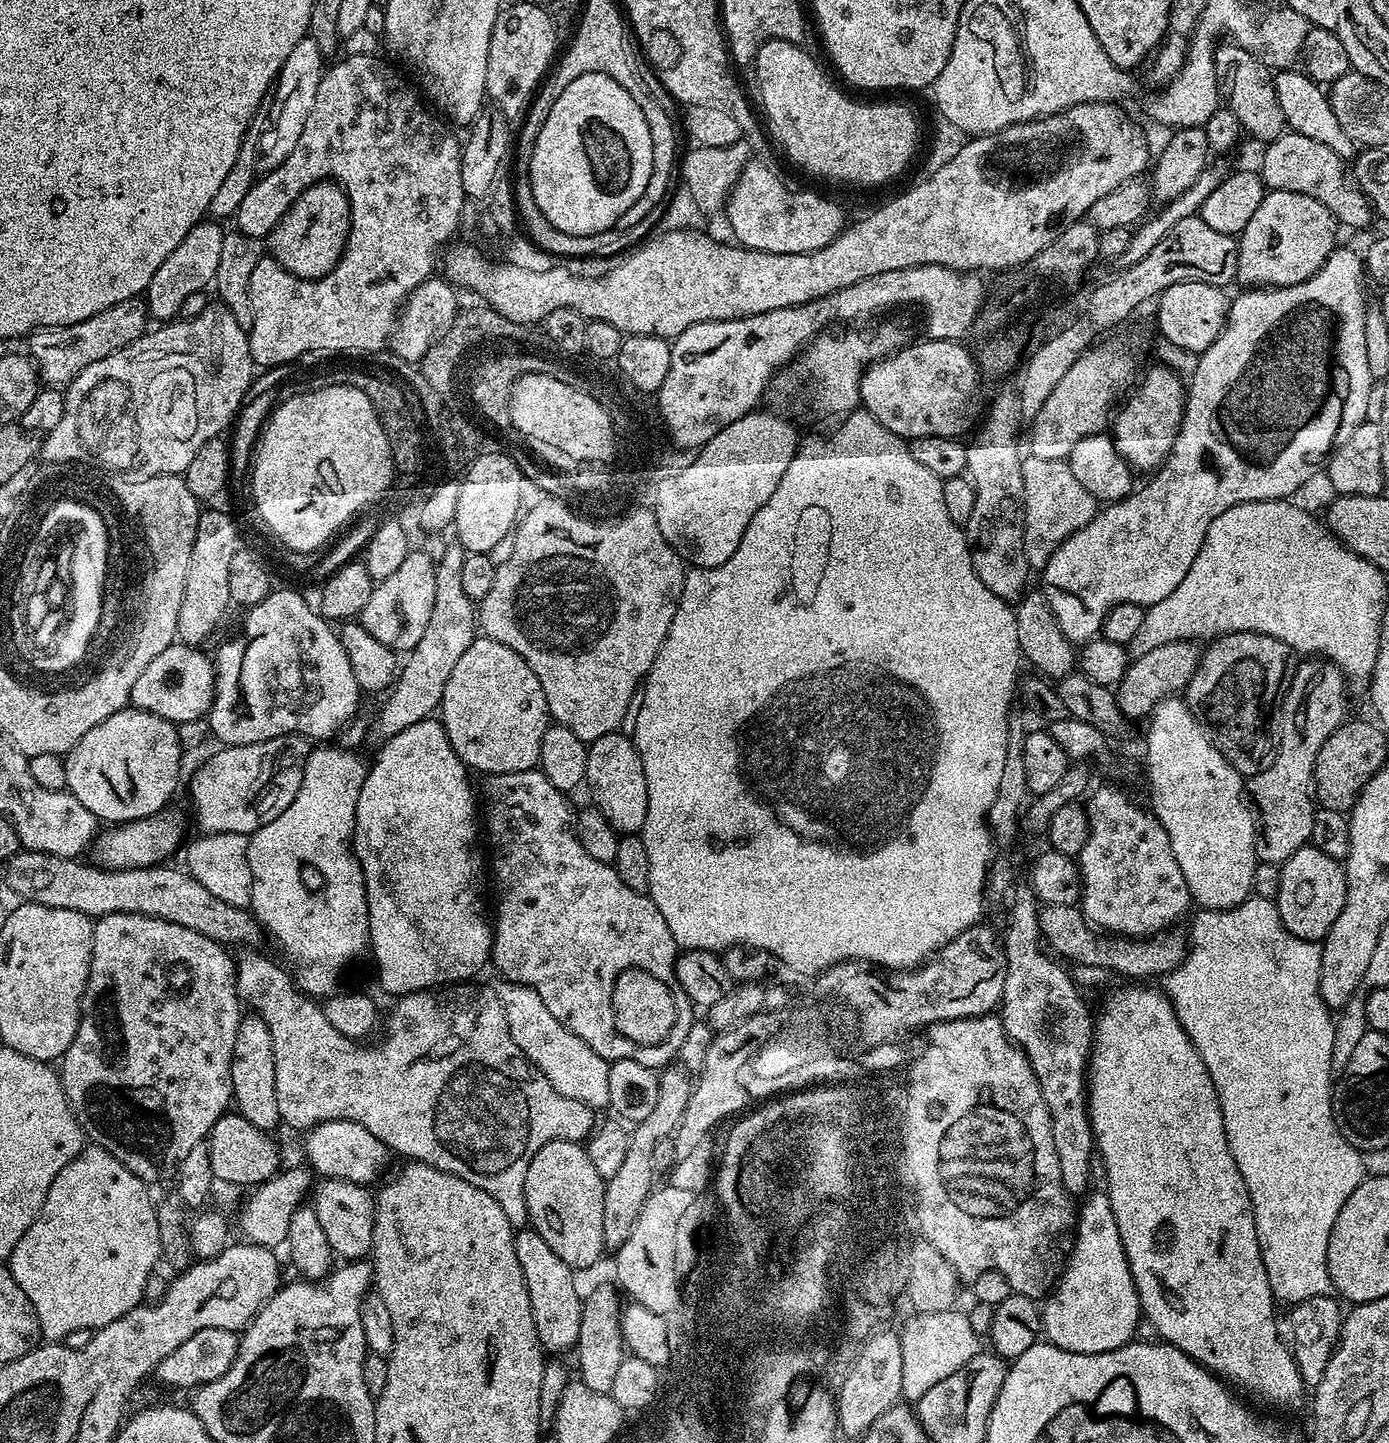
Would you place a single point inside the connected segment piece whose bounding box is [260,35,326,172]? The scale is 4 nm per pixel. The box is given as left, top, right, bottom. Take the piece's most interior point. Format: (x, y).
(299, 78)

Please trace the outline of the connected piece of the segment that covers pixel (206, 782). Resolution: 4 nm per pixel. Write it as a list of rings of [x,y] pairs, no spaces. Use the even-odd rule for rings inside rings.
[[[290,735],[270,738],[266,742],[253,744],[230,744],[217,747],[213,756],[208,756],[200,764],[200,769],[192,776],[188,792],[192,795],[192,816],[201,833],[238,834],[251,837],[266,822],[274,822],[298,794],[304,777],[304,763],[308,761],[310,744],[303,736]]]

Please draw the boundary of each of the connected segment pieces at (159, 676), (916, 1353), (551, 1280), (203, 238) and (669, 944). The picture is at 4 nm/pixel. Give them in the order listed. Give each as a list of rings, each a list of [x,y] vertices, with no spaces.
[[[172,643],[163,650],[138,674],[132,687],[131,707],[140,708],[169,720],[179,726],[182,722],[190,722],[207,717],[212,709],[212,700],[216,697],[216,665],[213,657],[208,656],[199,647]]]
[[[949,1310],[932,1314],[915,1315],[912,1326],[916,1328],[918,1340],[908,1337],[902,1346],[902,1392],[901,1395],[910,1402],[920,1399],[937,1382],[948,1378],[950,1374],[977,1355],[982,1350],[980,1337],[970,1326],[967,1313]]]
[[[520,1230],[516,1232],[516,1253],[518,1254],[518,1264],[522,1266],[522,1276],[526,1278],[526,1290],[530,1294],[531,1309],[534,1310],[534,1326],[538,1330],[538,1338],[540,1339],[541,1346],[544,1347],[545,1353],[548,1354],[564,1354],[560,1352],[568,1351],[568,1353],[571,1353],[579,1342],[580,1327],[582,1326],[582,1310],[584,1309],[582,1292],[576,1289],[576,1280],[572,1277],[575,1276],[573,1269],[568,1268],[566,1262],[562,1262],[562,1258],[558,1258],[558,1254],[554,1254],[554,1250],[550,1250],[550,1246],[546,1246],[544,1239],[535,1230]]]
[[[211,219],[201,220],[192,227],[190,234],[186,234],[186,238],[182,238],[182,242],[178,242],[178,246],[174,246],[166,262],[154,270],[154,278],[150,278],[146,289],[146,307],[153,321],[171,322],[177,319],[182,310],[182,302],[186,302],[190,294],[205,291],[215,281],[218,262],[222,262],[222,242],[226,235],[225,229],[219,227],[223,228]]]
[[[531,768],[525,772],[497,772],[495,774],[489,775],[488,780],[484,784],[484,800],[482,796],[482,804],[488,807],[488,817],[483,817],[482,820],[482,832],[488,835],[488,852],[492,855],[492,872],[496,875],[496,920],[494,916],[494,932],[495,936],[492,942],[492,955],[490,957],[491,963],[494,965],[496,963],[496,968],[501,972],[503,979],[505,981],[512,981],[516,984],[525,984],[527,987],[533,988],[537,992],[539,998],[542,998],[542,1001],[546,1004],[550,1014],[554,1014],[554,1018],[562,1024],[562,1026],[567,1031],[572,1031],[575,1035],[578,1036],[586,1044],[590,1046],[591,1050],[598,1055],[601,1055],[606,1061],[613,1060],[633,1060],[634,1062],[642,1062],[642,1066],[647,1068],[656,1068],[658,1062],[656,1062],[656,1012],[660,1012],[664,1007],[667,1006],[668,1000],[664,996],[660,996],[656,1000],[656,987],[659,984],[672,984],[675,985],[678,980],[678,973],[676,970],[676,957],[678,955],[678,945],[676,940],[670,934],[670,926],[666,926],[666,918],[662,918],[662,914],[654,906],[654,902],[647,895],[635,892],[630,890],[630,886],[626,886],[626,882],[622,882],[622,878],[618,878],[615,867],[611,864],[603,864],[598,862],[598,858],[590,858],[590,854],[586,854],[586,850],[582,850],[582,842],[576,836],[576,830],[574,827],[574,807],[567,795],[560,792],[554,786],[554,782],[550,782],[550,778],[546,778],[546,774],[542,771],[537,770],[536,768]]]

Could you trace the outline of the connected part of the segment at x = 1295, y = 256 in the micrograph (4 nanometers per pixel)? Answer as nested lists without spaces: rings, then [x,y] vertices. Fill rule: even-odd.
[[[1269,191],[1238,236],[1240,253],[1236,259],[1236,274],[1239,283],[1268,288],[1301,284],[1328,261],[1329,254],[1337,247],[1336,228],[1338,221],[1322,200],[1297,192]]]

